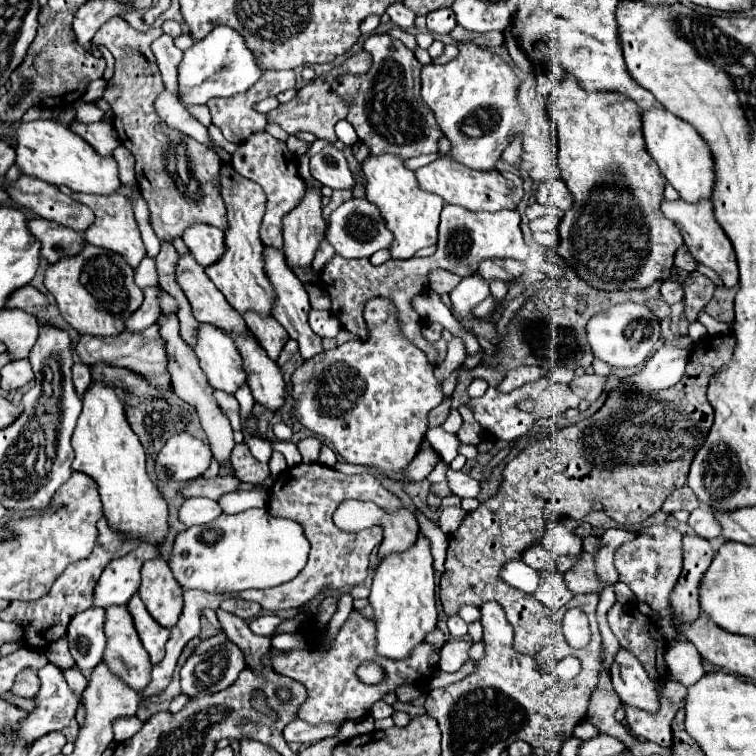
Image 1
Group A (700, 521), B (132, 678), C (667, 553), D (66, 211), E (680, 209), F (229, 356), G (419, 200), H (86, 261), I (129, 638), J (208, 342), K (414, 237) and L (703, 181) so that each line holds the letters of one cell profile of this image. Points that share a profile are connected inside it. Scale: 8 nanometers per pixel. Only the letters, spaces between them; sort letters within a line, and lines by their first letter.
A
B I
C
D
E
F J
G K
H
L

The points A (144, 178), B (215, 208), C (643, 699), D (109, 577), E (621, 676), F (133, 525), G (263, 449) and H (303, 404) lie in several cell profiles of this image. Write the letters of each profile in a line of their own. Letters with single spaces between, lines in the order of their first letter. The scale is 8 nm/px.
A B
C E
D
F
G
H

